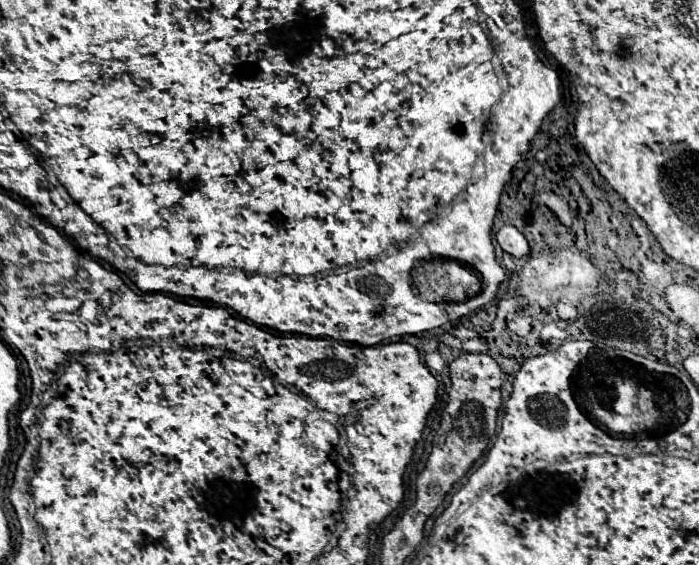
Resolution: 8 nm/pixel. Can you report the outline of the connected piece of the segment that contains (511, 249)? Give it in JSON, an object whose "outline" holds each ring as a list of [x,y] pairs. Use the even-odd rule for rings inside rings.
{"outline":[[[504,225],[496,233],[496,241],[500,243],[500,247],[506,253],[510,253],[514,257],[526,257],[530,253],[530,245],[528,245],[526,237],[514,225]]]}

